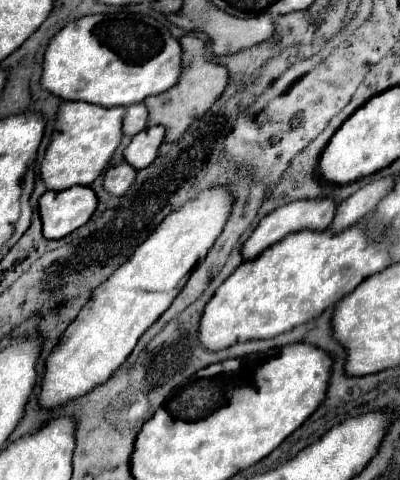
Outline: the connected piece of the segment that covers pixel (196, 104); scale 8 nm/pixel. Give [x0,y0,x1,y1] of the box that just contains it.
[144,36,228,142]

